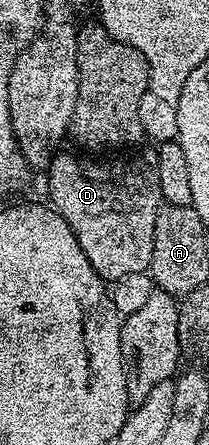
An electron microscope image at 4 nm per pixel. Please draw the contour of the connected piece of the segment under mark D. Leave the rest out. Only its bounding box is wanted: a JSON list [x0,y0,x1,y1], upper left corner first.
[48,153,163,280]

